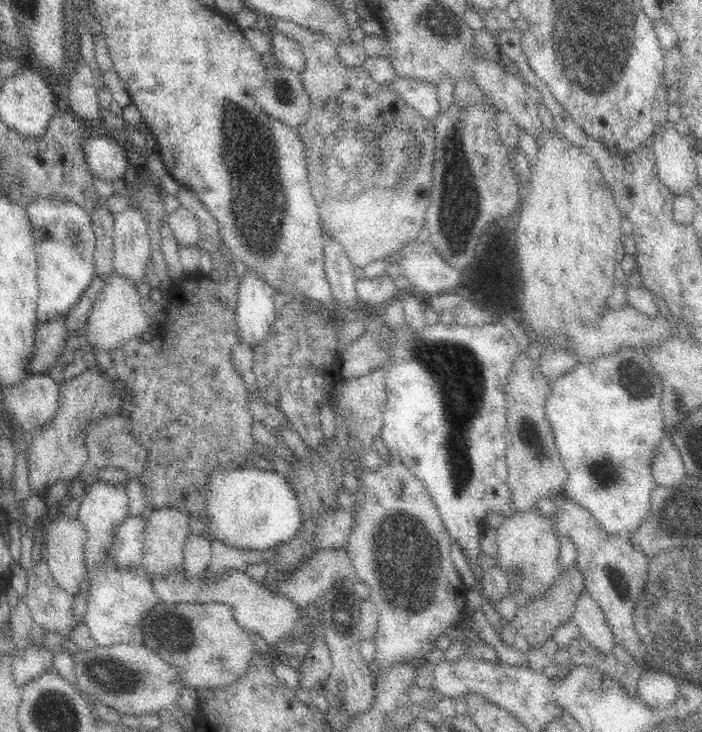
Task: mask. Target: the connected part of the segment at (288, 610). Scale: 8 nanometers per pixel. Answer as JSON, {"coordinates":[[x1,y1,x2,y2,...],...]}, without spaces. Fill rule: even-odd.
{"coordinates":[[183,564,173,571,166,574,147,573,158,601,172,604,226,604,231,608,234,620,240,628,246,632,258,633,271,649,276,650,279,638,289,633,295,623,297,604,288,597,272,595,260,581,253,580,244,569,229,568,218,576,211,576,204,570,194,578,189,578]]}

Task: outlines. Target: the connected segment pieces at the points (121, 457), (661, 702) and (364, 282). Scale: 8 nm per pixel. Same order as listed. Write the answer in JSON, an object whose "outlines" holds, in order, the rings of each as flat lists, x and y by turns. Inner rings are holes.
{"outlines":[[[122,414,102,416,96,422,88,424,84,430,84,446,86,447,88,469,121,468,128,470,139,478,145,463,145,450,130,435,130,424]],[[646,670,638,682,638,694,650,708,668,708,676,702,680,685,675,678]],[[386,275,374,279,357,278,355,292,360,301,377,310,403,294,396,289,394,278]]]}

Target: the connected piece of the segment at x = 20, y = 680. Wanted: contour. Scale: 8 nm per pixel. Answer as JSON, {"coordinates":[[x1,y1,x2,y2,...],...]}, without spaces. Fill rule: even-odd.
{"coordinates":[[32,645,30,649,22,651,20,655,12,659,12,678,14,684,19,687,38,676,43,670,53,666,51,656,45,650,37,648,37,645]]}

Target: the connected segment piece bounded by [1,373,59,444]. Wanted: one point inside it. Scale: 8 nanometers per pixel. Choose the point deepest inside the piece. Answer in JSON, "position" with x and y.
{"position":[31,402]}

